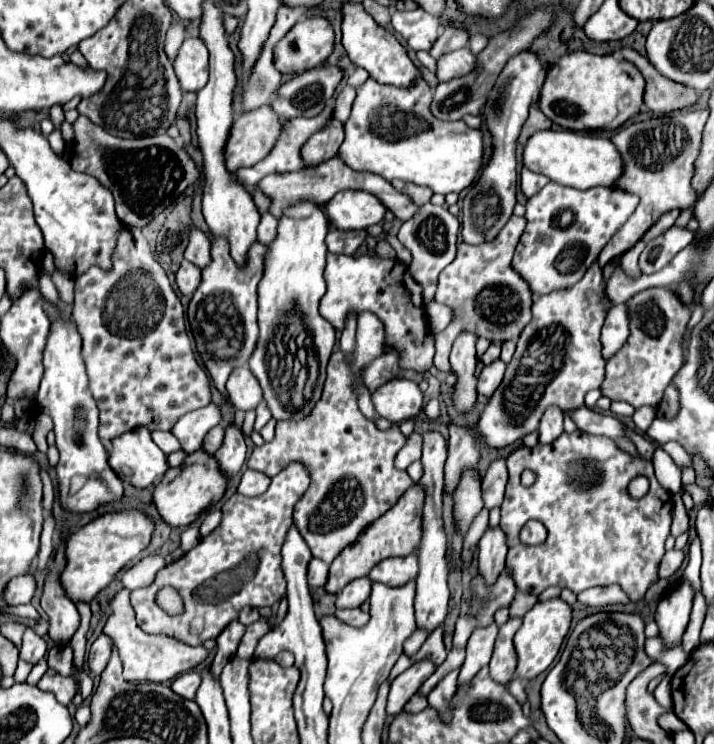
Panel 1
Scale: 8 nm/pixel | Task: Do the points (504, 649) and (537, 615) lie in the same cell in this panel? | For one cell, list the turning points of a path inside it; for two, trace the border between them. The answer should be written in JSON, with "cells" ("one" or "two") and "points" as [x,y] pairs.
{"cells":"two","points":[[515,677],[515,671],[518,665],[518,657],[513,643],[513,639],[516,635],[516,632],[520,629],[520,626],[522,625],[522,619]]}

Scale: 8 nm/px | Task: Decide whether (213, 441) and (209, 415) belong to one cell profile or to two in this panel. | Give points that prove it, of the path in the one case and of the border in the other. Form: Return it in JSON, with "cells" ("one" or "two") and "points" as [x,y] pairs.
{"cells":"two","points":[[203,449],[203,441],[206,437],[206,434],[208,434],[208,432],[212,428],[214,428],[214,426],[221,424]]}

